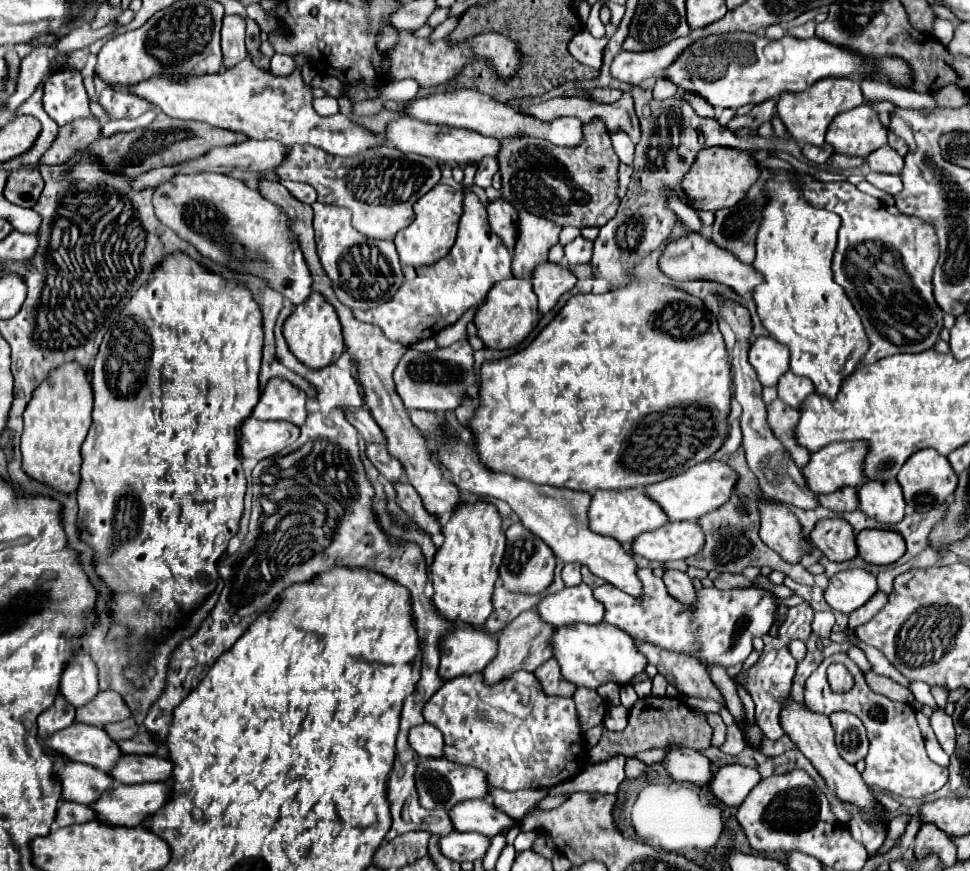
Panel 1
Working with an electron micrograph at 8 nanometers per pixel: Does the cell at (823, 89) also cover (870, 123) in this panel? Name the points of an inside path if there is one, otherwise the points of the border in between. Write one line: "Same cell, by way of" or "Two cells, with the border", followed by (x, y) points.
Two cells, with the border (825, 143), (825, 137), (832, 120), (842, 112), (852, 110), (852, 108), (861, 106), (866, 102)

